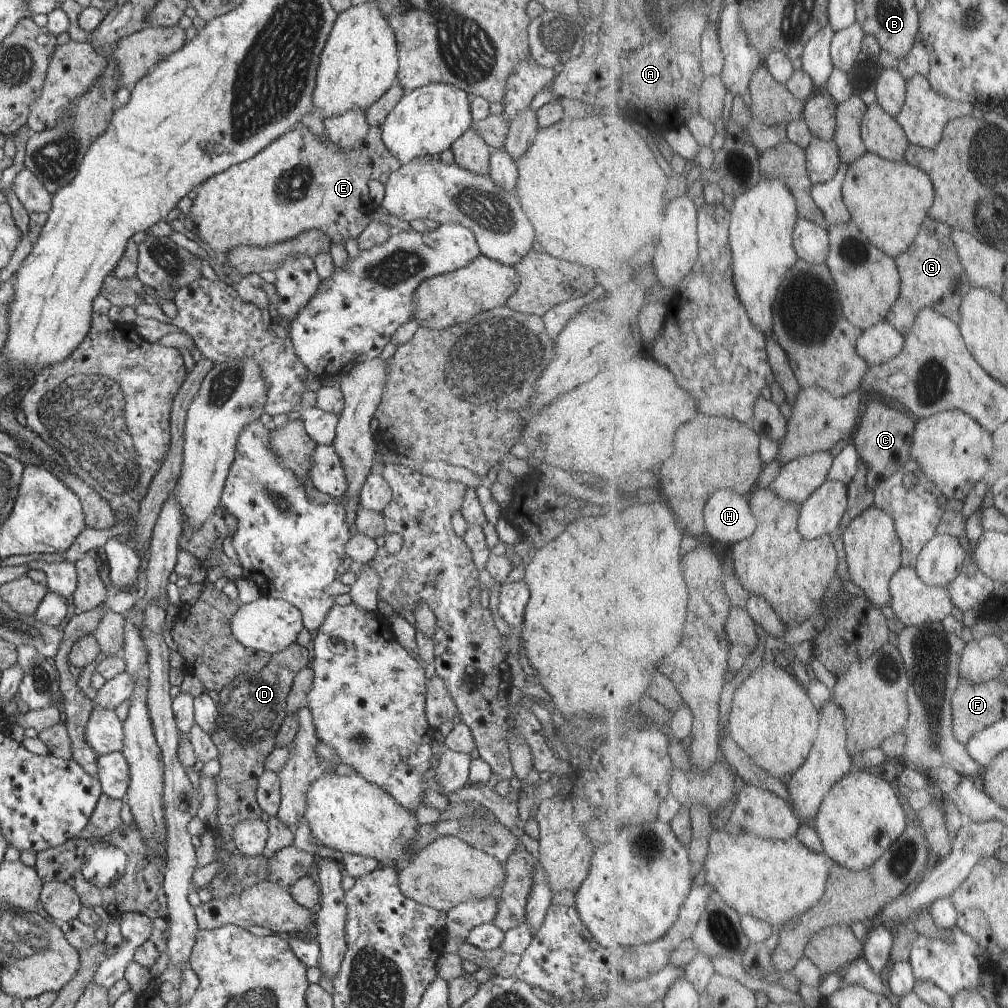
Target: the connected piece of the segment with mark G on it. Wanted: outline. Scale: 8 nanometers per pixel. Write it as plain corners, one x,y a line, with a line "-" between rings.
930,215
914,246
897,258
897,264
903,276
904,289
897,305
889,314
889,321
907,337
912,334
920,313
928,307
939,310
958,324
964,322
962,306
970,292
974,290
974,286
964,266
960,248
953,238
953,232
956,231
957,229
951,224

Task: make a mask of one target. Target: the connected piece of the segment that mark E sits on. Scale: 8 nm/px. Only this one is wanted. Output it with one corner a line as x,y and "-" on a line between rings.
299,125
260,150
256,156
207,178
201,184
188,215
194,222
196,240
198,237
214,252
224,254
241,245
266,248
280,244
312,228
322,230
330,236
332,243
346,246
348,240
357,240
362,234
375,207
369,196
368,180
377,179
384,184
400,167
400,162
384,146
379,126
370,127
366,140
358,142
356,148
342,150
331,144
329,139
322,140
318,134
312,134
308,127

